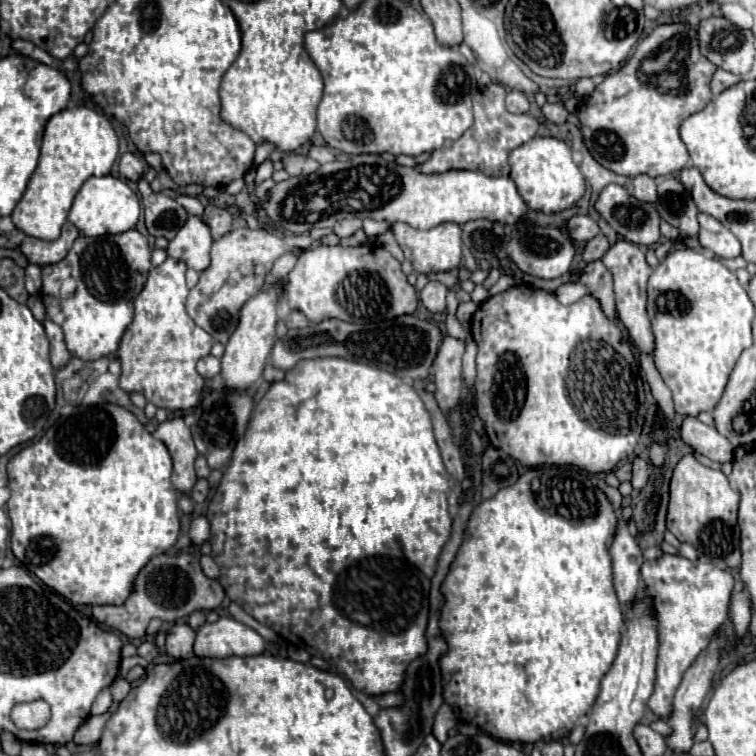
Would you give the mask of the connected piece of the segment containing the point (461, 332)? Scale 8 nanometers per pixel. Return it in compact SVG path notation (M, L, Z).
M448 287L448 295L446 295L446 301L448 301L448 311L446 311L446 333L454 339L460 339L460 341L468 341L470 339L470 333L460 325L460 321L456 319L456 307L458 307L458 301L456 301L456 289L454 287Z

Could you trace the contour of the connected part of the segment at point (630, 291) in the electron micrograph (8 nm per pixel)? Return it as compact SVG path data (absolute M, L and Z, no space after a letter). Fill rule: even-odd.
M618 239L616 243L612 243L606 251L606 255L602 257L602 263L606 265L606 269L612 273L614 277L614 295L616 295L616 305L618 305L618 315L622 325L628 329L630 337L634 337L636 345L640 351L644 353L652 353L654 349L654 335L650 329L650 319L646 315L646 285L648 285L648 277L652 273L652 267L646 263L644 251L624 239Z

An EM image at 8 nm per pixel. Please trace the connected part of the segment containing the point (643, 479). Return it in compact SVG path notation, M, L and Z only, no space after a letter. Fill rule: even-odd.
M636 457L632 463L632 487L634 489L642 489L650 479L650 467L648 461L644 461L642 457Z

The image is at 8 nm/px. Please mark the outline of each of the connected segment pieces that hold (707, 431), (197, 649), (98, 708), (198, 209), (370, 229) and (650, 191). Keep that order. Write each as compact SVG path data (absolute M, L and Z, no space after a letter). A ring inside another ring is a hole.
M686 417L682 421L680 435L684 443L688 443L694 451L706 455L712 461L726 463L734 457L734 447L730 445L730 441L722 433L718 433L716 427L704 425L696 417Z
M220 617L216 623L206 623L198 629L194 641L194 653L198 657L232 657L232 655L260 655L264 651L264 639L244 623L230 617Z
M102 689L102 693L96 697L96 701L94 701L92 709L90 709L90 715L102 715L110 707L110 703L112 703L110 689Z
M179 195L176 198L178 204L183 206L189 215L202 216L204 212L204 206L196 197L191 197L187 195Z
M366 219L364 221L366 235L382 235L386 229L390 229L390 225L384 223L384 221L372 221L372 219Z
M638 175L638 177L628 179L626 189L628 189L630 195L634 195L636 199L646 201L646 203L654 203L658 199L658 195L656 195L656 183L648 175Z

